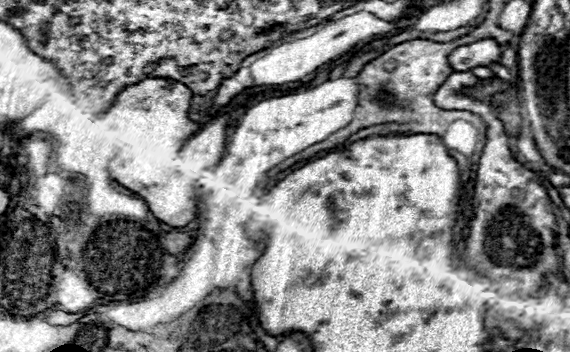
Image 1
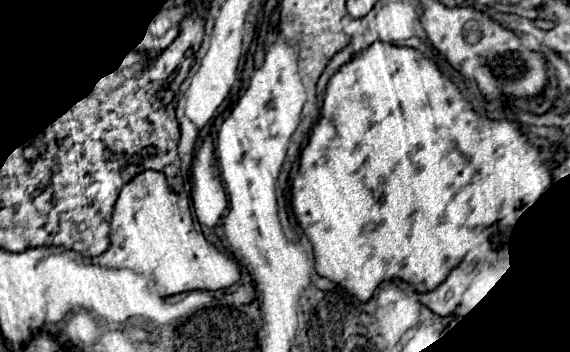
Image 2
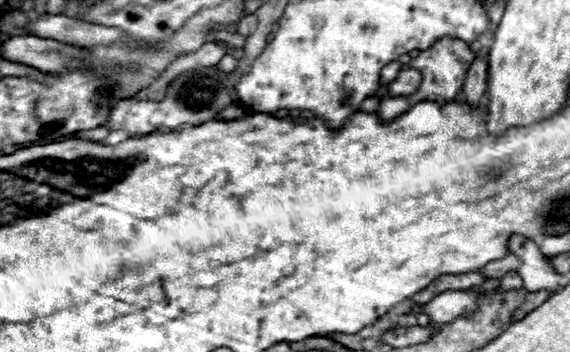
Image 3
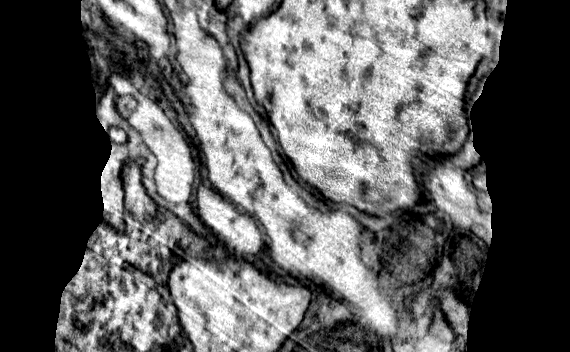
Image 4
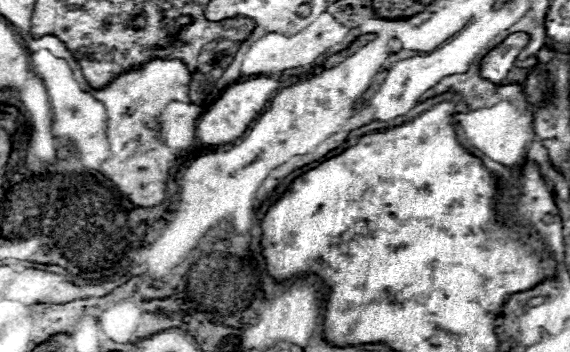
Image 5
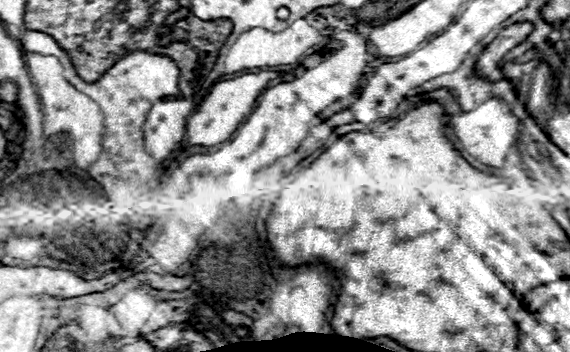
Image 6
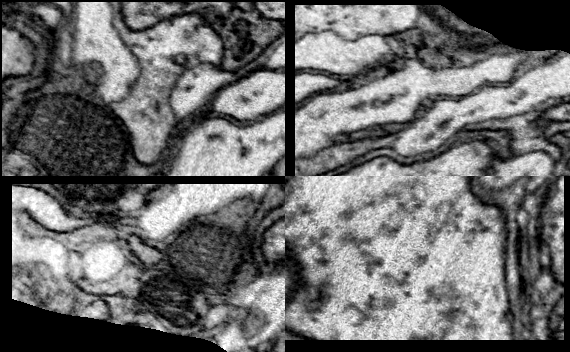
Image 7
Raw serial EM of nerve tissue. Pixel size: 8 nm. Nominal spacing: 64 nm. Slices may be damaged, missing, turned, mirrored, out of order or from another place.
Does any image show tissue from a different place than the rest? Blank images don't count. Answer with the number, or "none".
3

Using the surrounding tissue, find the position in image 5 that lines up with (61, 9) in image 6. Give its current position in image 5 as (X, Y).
(72, 10)

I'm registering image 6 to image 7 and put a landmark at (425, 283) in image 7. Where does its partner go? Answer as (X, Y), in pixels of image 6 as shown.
(477, 237)

